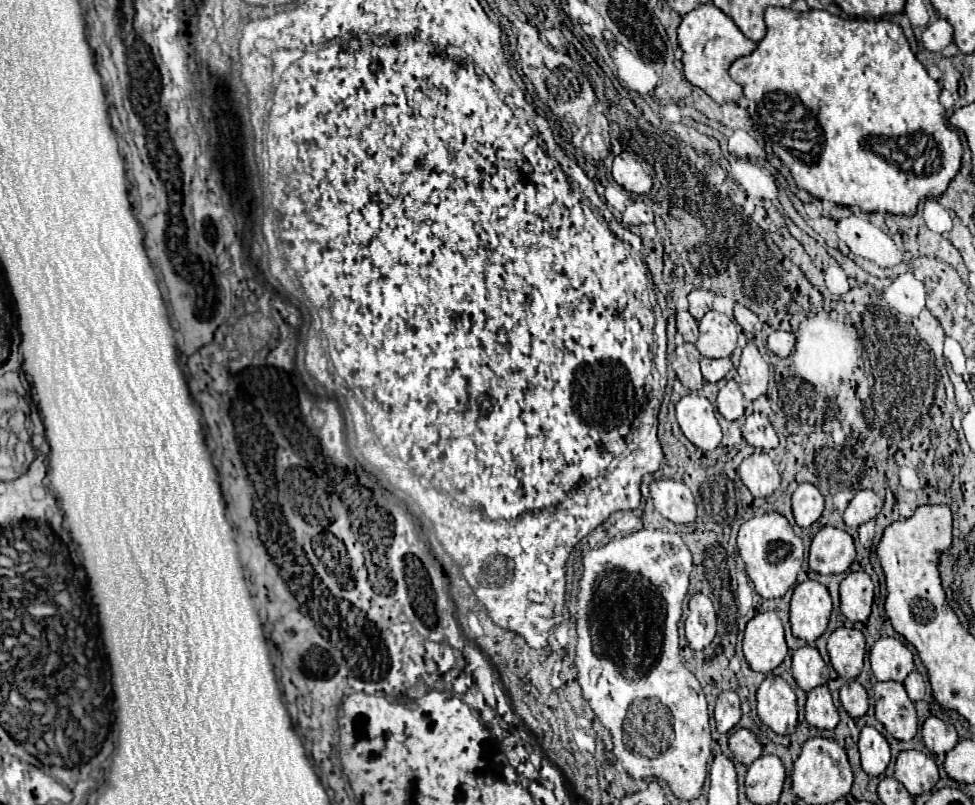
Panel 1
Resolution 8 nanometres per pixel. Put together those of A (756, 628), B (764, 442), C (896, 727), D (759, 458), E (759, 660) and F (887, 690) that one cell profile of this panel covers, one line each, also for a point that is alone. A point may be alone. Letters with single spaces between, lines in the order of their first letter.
A E
B
C F
D

